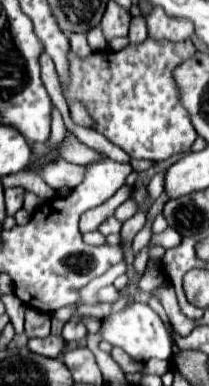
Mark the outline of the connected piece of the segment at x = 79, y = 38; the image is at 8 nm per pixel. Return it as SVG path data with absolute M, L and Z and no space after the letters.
M71 34L69 36L69 42L71 42L71 50L77 54L77 56L87 56L91 54L91 48L87 44L87 36L85 34Z

